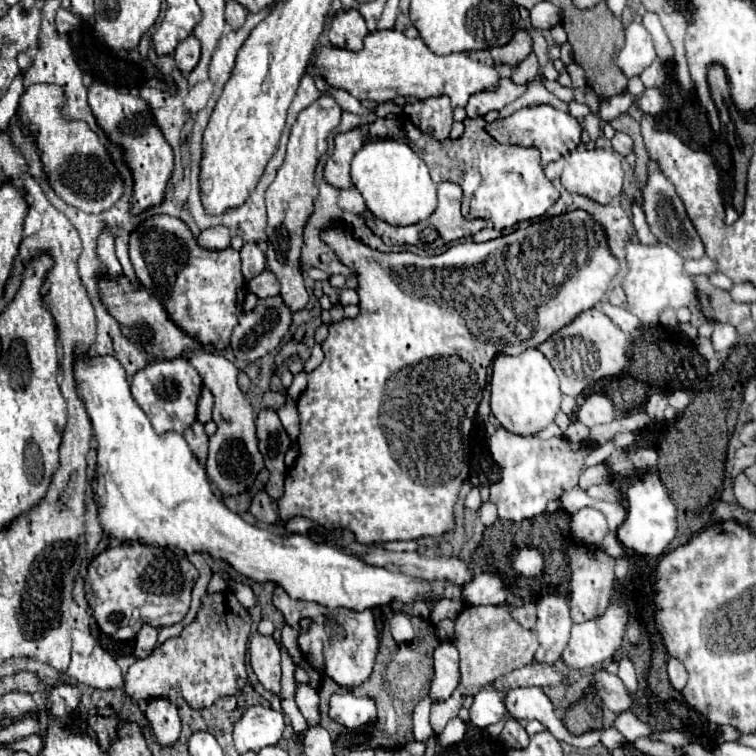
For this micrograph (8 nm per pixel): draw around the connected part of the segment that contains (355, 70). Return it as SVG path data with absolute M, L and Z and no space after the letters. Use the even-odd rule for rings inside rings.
M375 30L375 32L369 32L365 36L365 46L359 52L335 48L335 46L321 46L317 56L315 56L313 66L309 68L309 74L311 76L319 74L329 86L347 90L357 100L387 102L387 100L397 98L397 94L403 96L403 98L415 96L419 100L425 100L425 98L441 96L441 94L447 92L447 96L451 98L453 106L465 106L471 94L481 92L481 90L493 90L493 88L497 88L497 82L499 82L497 66L487 66L487 64L475 62L475 60L469 58L467 52L453 52L453 54L437 56L425 46L425 42L421 38L407 38L403 32L397 32L397 30Z

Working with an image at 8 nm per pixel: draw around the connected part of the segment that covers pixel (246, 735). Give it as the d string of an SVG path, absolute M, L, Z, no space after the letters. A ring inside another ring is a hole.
M251 706L243 712L233 728L235 748L239 754L253 750L259 752L265 746L273 746L281 740L285 728L283 712L277 712L267 706Z

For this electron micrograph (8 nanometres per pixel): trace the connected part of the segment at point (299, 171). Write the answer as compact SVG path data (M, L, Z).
M321 96L321 100L317 100L315 104L311 104L297 116L297 122L293 124L291 138L287 144L285 162L281 164L277 178L271 182L271 186L265 192L265 204L267 204L267 216L269 216L267 266L279 278L281 296L283 296L285 304L291 306L293 312L303 310L309 300L309 294L303 286L303 278L301 278L301 270L299 270L299 252L303 246L303 226L313 212L313 202L317 196L315 168L317 168L321 156L327 152L327 136L331 134L331 130L337 128L339 120L341 120L341 112L343 110L339 108L339 104L333 98Z

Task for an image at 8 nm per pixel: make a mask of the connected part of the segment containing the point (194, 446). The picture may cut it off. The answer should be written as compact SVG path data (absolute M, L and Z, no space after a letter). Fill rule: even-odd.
M195 422L189 430L183 432L187 444L189 444L189 450L197 456L197 460L201 460L201 464L205 462L207 458L207 434L203 432L203 424L201 422Z

